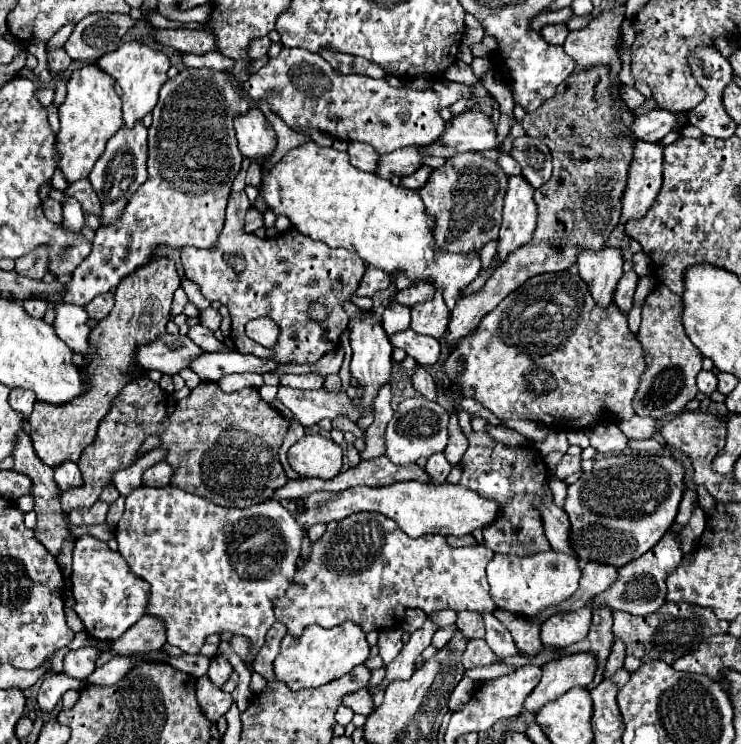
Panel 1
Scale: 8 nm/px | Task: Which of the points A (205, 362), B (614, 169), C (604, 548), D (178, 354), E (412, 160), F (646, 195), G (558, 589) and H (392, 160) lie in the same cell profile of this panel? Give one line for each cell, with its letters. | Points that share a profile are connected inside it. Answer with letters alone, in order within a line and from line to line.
A
B
C
D
E H
F
G

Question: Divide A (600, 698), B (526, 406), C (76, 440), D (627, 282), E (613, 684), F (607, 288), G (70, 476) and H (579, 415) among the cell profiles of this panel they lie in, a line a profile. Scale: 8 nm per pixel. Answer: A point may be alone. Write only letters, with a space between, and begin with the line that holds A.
A E
B H
C
D
F
G

